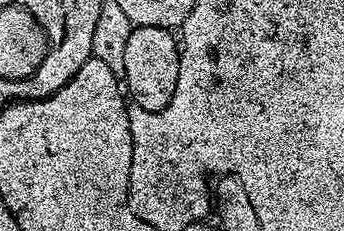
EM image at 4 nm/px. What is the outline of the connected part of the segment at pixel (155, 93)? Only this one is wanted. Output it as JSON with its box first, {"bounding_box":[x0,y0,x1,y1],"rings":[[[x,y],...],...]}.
{"bounding_box":[122,25,180,111],"rings":[[[146,25],[129,30],[122,83],[135,106],[147,111],[166,109],[166,105],[170,105],[170,97],[174,97],[174,85],[178,85],[179,68],[180,44],[169,28]]]}

